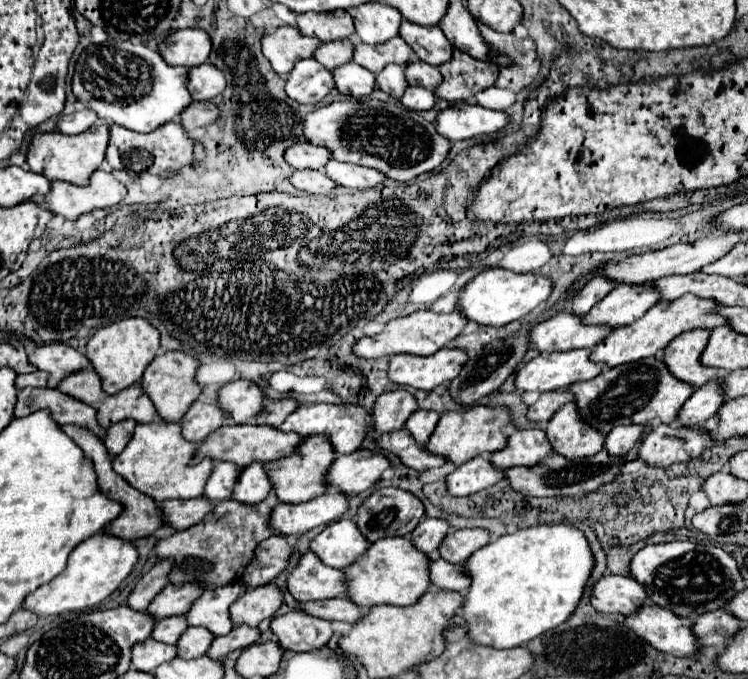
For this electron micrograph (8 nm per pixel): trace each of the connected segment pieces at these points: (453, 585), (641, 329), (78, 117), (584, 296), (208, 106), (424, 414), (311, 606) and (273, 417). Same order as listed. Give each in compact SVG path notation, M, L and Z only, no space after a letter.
M436 559L434 563L430 563L430 579L436 587L458 591L462 595L470 587L470 577L464 573L464 569L444 559Z
M690 293L682 295L680 299L674 299L670 303L666 303L666 301L656 303L640 319L636 319L634 323L614 329L606 337L606 341L602 341L602 343L598 343L594 347L590 359L594 359L596 363L602 361L602 363L606 363L610 367L616 367L616 365L622 365L622 363L638 361L642 357L652 357L660 349L664 349L674 337L678 337L684 331L690 331L690 329L696 329L696 327L714 329L714 327L726 325L728 319L724 315L718 315L718 311L716 311L720 307L722 305L716 303L714 299L702 299L702 297L696 297L696 295L690 295Z
M86 107L86 109L82 109L82 111L76 111L76 113L68 115L68 117L60 117L58 123L56 123L56 127L58 127L60 133L76 135L76 133L80 133L80 131L90 129L90 127L96 125L96 123L98 123L98 117L94 115L94 111L90 111L90 109Z
M592 277L586 281L586 285L582 287L582 291L574 297L572 301L572 311L578 315L586 315L600 299L604 299L612 287L616 285L616 281L610 281L608 277Z
M194 101L190 103L182 113L180 113L180 125L186 131L192 131L196 127L204 127L210 125L218 119L218 109L214 103L210 101Z
M418 409L410 415L410 419L406 421L406 429L414 435L416 443L424 447L424 443L428 443L430 435L434 433L434 427L438 423L440 415L436 411L426 411L426 409Z
M334 597L334 599L326 599L326 601L314 601L314 603L304 603L302 609L314 617L320 619L338 619L338 621L346 621L346 623L358 623L366 611L360 609L358 605L352 603L352 599L348 597Z
M288 397L288 399L278 399L278 401L268 399L268 401L266 401L266 407L264 407L262 415L258 415L256 423L280 427L280 425L284 423L284 419L286 419L292 411L296 411L298 407L300 407L300 403L298 403L296 399L290 399L290 397Z

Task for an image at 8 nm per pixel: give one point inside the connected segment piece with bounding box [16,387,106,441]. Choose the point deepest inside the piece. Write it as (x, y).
(66, 410)

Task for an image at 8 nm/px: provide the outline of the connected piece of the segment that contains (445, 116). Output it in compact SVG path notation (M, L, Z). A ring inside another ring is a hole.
M458 101L438 113L434 127L448 141L460 141L484 133L494 133L502 129L506 123L508 115L502 111L492 111L480 105Z

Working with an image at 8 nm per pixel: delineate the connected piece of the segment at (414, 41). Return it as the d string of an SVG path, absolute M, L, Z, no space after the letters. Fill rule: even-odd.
M404 21L400 25L400 37L414 49L414 53L422 61L426 61L430 65L440 65L446 59L450 59L452 45L442 35L442 29L438 25L422 27L422 25Z

